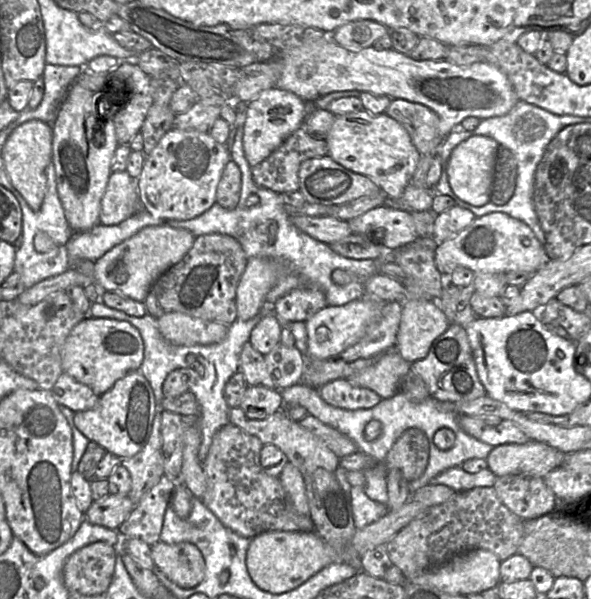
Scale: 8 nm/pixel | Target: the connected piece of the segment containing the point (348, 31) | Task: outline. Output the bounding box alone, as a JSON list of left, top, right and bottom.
[328,19,389,51]

